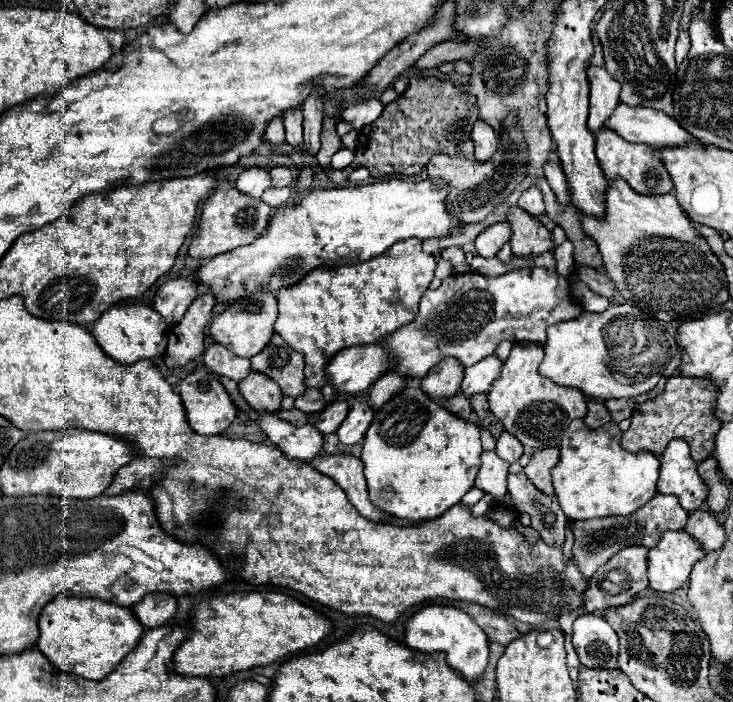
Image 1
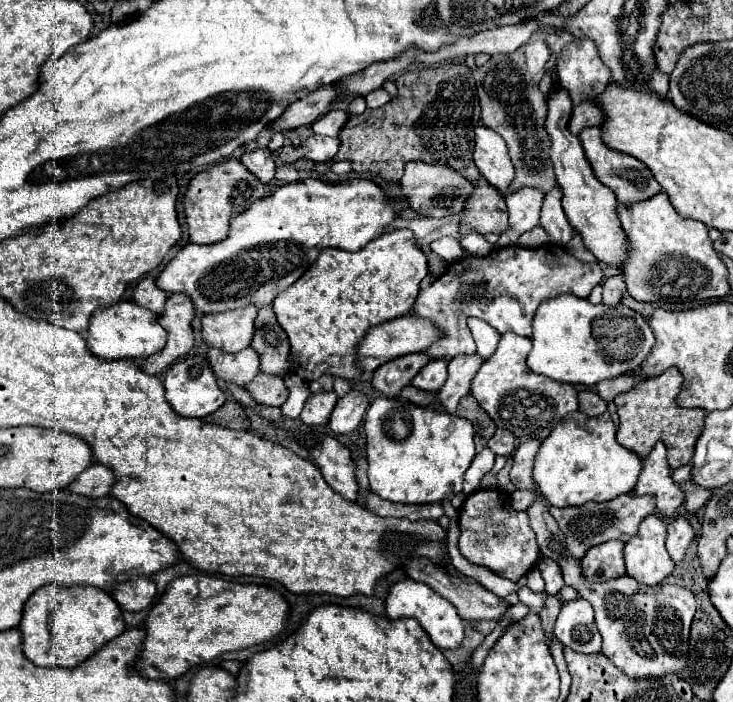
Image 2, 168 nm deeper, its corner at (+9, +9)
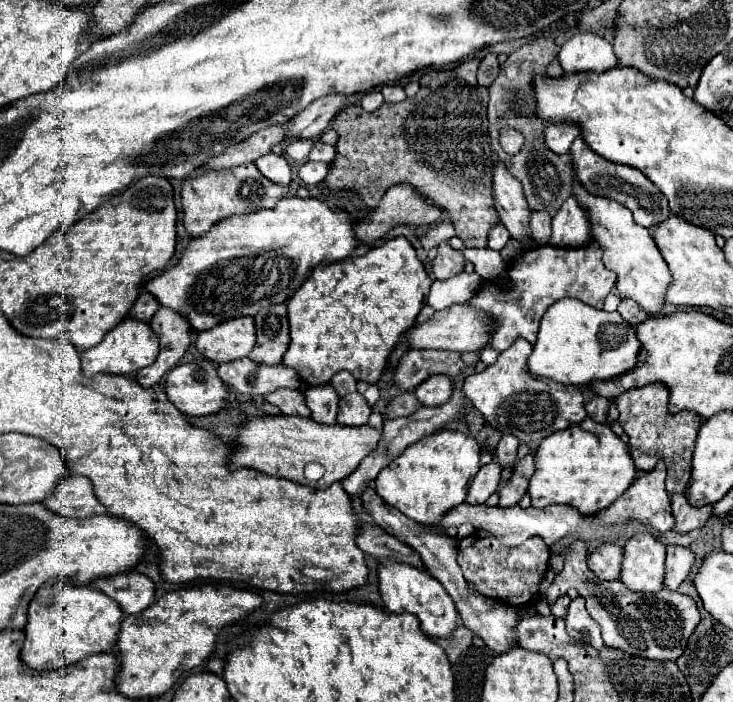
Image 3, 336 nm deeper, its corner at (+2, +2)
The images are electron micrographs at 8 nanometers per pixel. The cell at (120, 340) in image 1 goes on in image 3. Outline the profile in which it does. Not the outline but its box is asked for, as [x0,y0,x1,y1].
[80,316,158,376]

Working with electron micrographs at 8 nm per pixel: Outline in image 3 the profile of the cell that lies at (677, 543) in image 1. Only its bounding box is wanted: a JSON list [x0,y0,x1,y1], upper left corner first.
[620,530,666,592]

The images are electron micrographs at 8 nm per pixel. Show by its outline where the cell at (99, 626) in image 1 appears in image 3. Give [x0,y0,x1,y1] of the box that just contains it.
[22,582,122,670]

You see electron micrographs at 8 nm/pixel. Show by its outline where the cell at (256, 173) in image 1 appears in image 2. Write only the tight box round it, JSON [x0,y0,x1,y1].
[241,149,275,183]

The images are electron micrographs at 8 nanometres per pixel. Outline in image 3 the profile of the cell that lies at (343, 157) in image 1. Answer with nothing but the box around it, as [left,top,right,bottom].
[308,140,336,164]

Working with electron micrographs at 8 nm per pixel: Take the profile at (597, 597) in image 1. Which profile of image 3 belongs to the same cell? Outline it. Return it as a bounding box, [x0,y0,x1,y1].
[588,546,624,580]

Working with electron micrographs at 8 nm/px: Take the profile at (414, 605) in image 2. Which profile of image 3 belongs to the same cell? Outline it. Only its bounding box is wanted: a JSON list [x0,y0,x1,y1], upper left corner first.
[378,562,458,638]

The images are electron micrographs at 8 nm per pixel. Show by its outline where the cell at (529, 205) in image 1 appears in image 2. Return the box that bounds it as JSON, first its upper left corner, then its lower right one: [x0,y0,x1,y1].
[497,187,543,247]

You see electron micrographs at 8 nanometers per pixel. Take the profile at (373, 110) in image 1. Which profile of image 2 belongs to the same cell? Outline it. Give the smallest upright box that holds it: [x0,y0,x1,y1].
[365,89,387,109]

